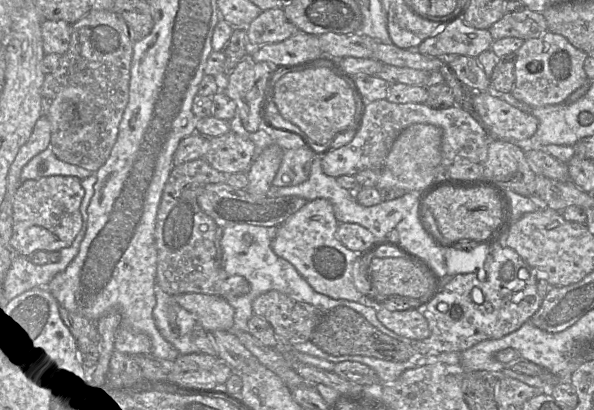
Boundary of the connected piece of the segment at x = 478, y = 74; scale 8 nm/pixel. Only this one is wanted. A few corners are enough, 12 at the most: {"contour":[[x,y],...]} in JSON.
{"contour":[[476,58],[443,59],[472,91],[491,90],[490,76]]}

